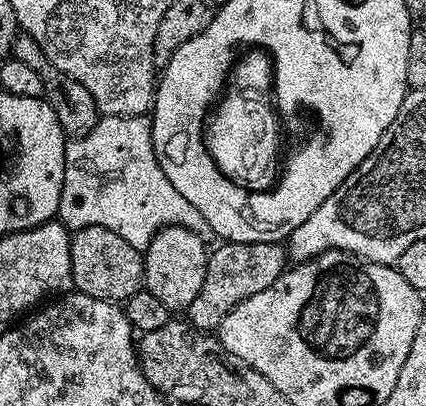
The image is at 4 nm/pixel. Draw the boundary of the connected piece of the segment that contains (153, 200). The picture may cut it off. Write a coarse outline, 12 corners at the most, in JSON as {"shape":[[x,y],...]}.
{"shape":[[150,118],[66,143],[57,217],[145,251],[210,226],[156,160]]}

